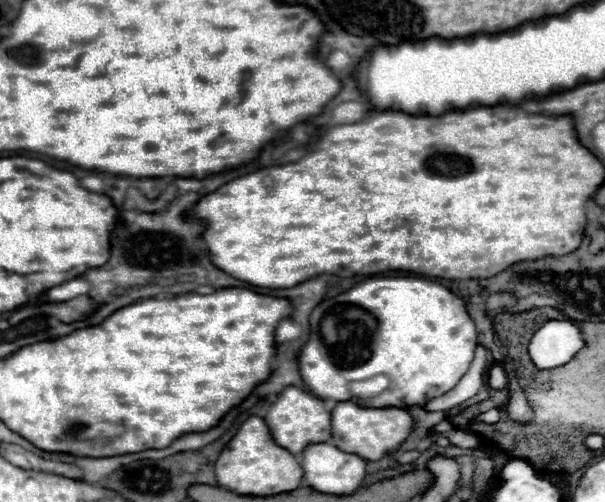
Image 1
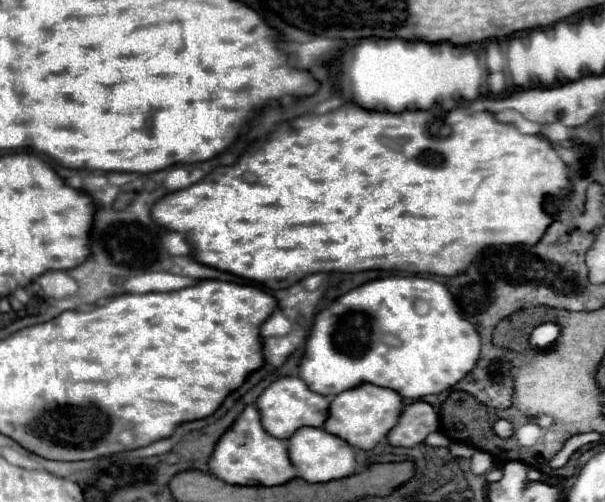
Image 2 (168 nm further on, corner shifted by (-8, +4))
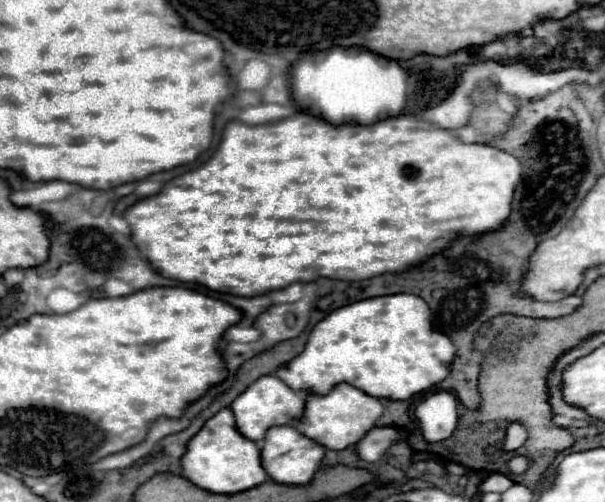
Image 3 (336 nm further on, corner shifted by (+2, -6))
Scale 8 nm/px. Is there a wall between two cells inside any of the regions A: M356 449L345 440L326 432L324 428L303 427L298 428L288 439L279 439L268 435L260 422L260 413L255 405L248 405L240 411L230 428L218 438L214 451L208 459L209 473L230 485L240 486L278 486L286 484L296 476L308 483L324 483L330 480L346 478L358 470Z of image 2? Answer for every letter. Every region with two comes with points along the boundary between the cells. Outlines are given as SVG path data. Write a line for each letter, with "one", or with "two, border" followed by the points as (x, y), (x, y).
A: two, border (287, 439), (287, 454), (289, 461), (296, 471), (296, 475)

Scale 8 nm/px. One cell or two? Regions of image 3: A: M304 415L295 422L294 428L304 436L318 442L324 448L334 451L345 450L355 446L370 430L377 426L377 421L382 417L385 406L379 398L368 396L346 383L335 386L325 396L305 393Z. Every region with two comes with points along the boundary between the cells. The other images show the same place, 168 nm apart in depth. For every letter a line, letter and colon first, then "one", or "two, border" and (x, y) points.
A: one

